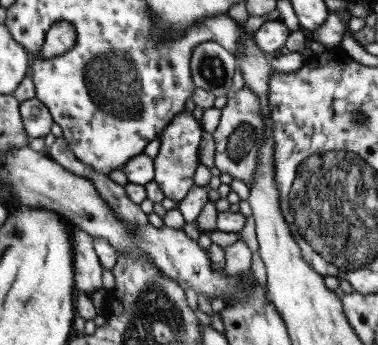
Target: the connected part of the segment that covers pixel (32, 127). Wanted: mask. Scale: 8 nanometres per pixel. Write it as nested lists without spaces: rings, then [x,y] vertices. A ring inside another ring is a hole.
[[[35,97],[19,102],[19,114],[28,139],[48,135],[53,119],[44,104]]]

